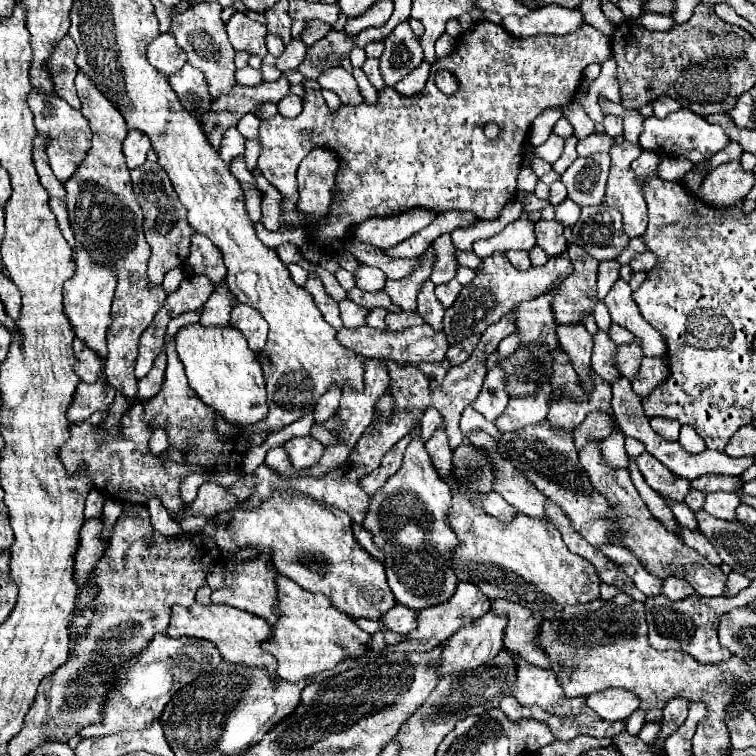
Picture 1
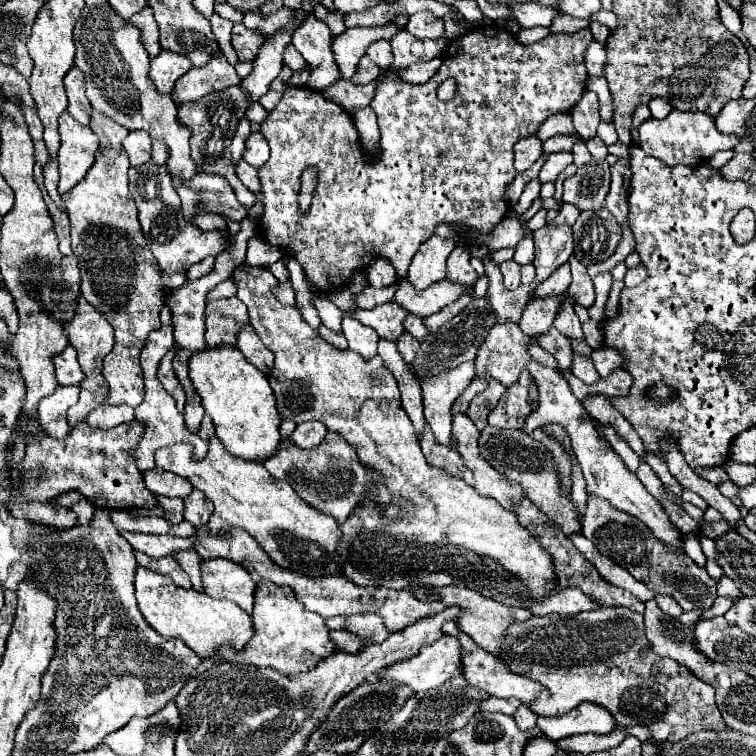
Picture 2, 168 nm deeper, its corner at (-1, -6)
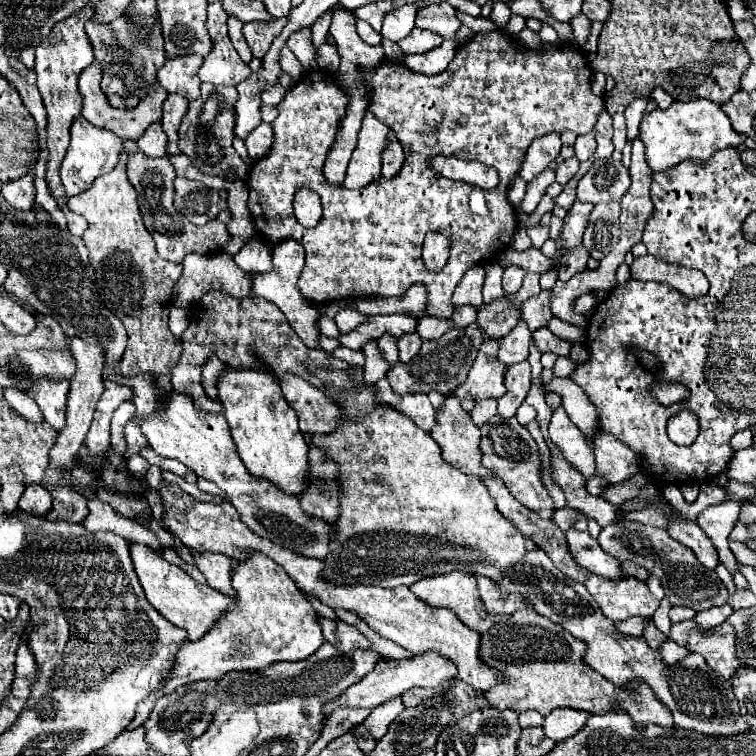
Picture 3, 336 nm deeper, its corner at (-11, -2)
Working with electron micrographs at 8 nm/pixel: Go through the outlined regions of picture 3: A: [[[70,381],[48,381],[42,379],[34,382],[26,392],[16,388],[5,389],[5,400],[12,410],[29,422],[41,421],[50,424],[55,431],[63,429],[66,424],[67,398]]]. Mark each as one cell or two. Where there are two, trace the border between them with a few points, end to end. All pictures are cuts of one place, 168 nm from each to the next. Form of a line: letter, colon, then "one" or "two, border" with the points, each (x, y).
A: two, border (26, 392), (37, 404), (44, 420)

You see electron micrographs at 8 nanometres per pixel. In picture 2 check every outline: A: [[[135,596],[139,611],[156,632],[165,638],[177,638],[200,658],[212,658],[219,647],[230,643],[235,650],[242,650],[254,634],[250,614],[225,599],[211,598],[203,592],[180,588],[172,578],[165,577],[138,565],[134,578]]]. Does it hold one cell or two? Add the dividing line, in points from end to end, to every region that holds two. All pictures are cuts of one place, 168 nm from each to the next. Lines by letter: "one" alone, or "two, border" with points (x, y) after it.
A: one

